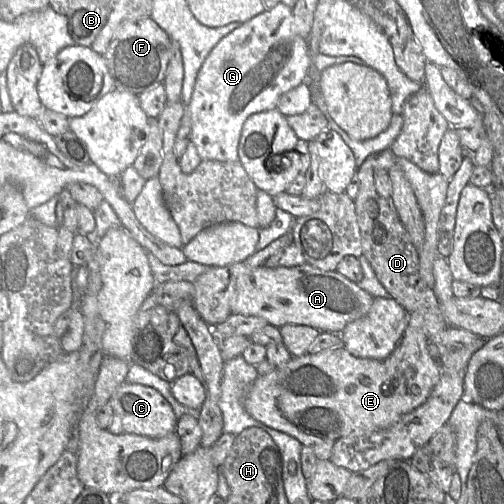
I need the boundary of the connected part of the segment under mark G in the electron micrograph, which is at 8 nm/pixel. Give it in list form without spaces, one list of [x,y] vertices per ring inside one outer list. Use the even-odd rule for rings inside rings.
[[[284,3],[266,9],[232,31],[214,47],[204,61],[194,87],[190,103],[186,106],[192,123],[192,142],[203,161],[239,161],[238,148],[246,119],[255,113],[277,109],[280,97],[309,81],[312,76],[312,54],[308,40],[295,30],[293,10]]]

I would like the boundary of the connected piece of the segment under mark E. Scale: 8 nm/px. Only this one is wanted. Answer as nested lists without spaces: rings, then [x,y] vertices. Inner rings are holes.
[[[412,313],[409,319],[408,326],[400,342],[397,344],[394,351],[384,360],[375,360],[369,358],[359,358],[350,354],[343,346],[323,350],[317,354],[304,354],[299,357],[292,357],[290,361],[283,367],[276,368],[267,375],[257,377],[251,385],[245,399],[244,407],[246,411],[256,420],[264,425],[286,433],[297,439],[303,446],[313,447],[320,441],[338,439],[350,435],[359,435],[367,432],[386,429],[394,424],[406,413],[411,412],[422,405],[430,396],[433,388],[440,379],[439,362],[432,358],[427,349],[428,338],[424,331],[424,318],[420,313]]]

